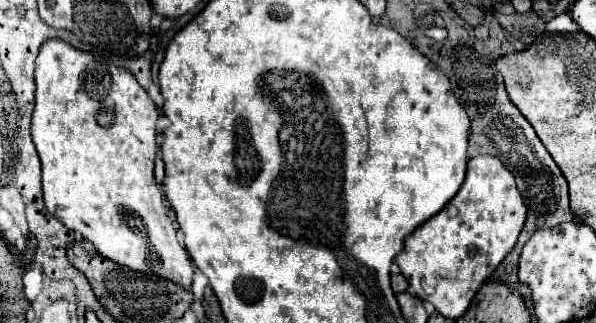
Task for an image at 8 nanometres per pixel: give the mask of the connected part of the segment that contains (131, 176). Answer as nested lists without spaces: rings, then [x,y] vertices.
[[[48,39],[36,59],[34,69],[36,101],[32,113],[32,141],[42,161],[42,191],[46,209],[56,215],[70,231],[80,233],[96,251],[110,261],[132,271],[152,273],[170,279],[182,287],[192,285],[194,265],[176,237],[176,227],[168,217],[170,209],[162,191],[154,183],[156,159],[156,119],[158,109],[136,81],[136,77],[118,65],[110,65],[92,53],[74,49],[62,39]]]

